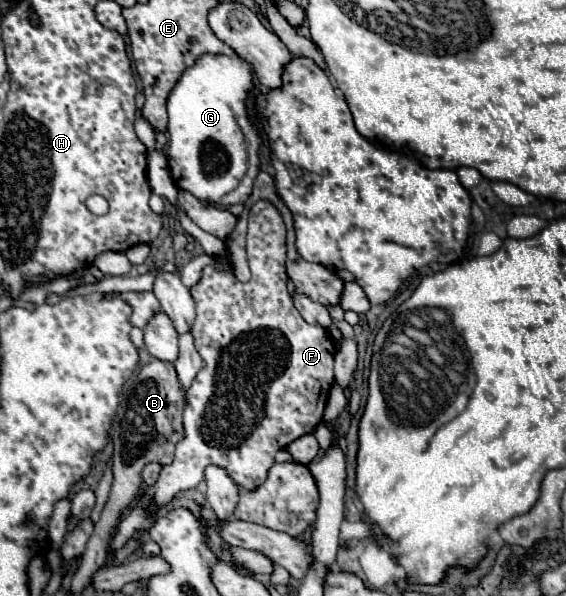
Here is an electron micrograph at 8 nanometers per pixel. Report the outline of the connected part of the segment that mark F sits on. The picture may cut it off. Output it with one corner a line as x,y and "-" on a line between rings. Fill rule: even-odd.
257,201
249,213
249,235
247,235
247,255
251,281
241,283
231,271
229,259
215,257
223,267
217,271
215,265
203,269
201,281
191,287
191,295
197,303
197,317
193,321
195,349
203,359
203,367
197,373
195,381
187,389
187,407
183,413
185,437
177,443
175,461
161,469
161,475
153,487
147,489
141,503
119,523
119,529
111,541
111,547
117,551
125,541
143,529
151,529
155,523
155,511
145,515
145,503
153,497
157,507
167,505
177,493
193,489
201,479
207,465
219,465
227,469
233,481
245,489
257,489
269,467
275,463
273,455
279,449
285,449
291,441
313,433
313,429
323,421
323,411
327,405
329,389
335,381
333,377
333,357
335,345
327,329
321,325
309,325
299,311
295,309
291,295
287,291
285,275
285,253
287,253
287,229
281,213
269,201

